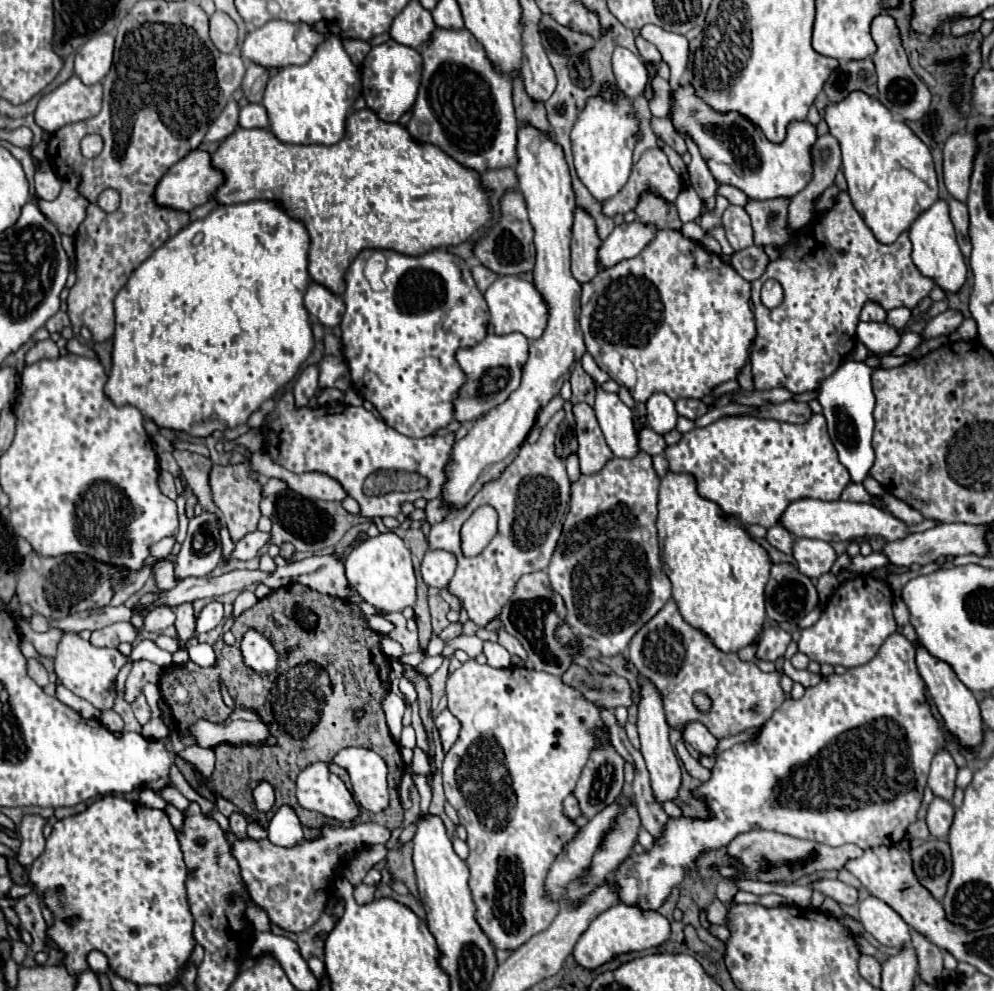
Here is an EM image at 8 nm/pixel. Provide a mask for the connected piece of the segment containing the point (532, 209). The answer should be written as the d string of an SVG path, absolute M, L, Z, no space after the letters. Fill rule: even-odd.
M530 124L520 126L518 130L518 190L522 192L530 224L534 228L534 244L536 244L536 266L534 286L540 290L544 300L550 304L550 320L544 334L538 340L530 342L530 356L522 370L520 386L506 398L506 402L498 404L494 412L486 412L482 420L474 420L466 438L454 444L452 460L446 466L446 484L442 488L444 502L448 506L462 508L470 502L470 498L482 488L484 482L498 478L502 470L514 460L518 448L526 440L530 428L536 422L538 412L560 394L562 384L570 378L574 364L586 352L582 332L578 328L578 304L580 304L580 284L574 280L570 272L570 238L572 238L572 220L576 208L576 196L570 184L570 170L564 158L564 150L554 144L550 136L542 136L538 128L530 128Z

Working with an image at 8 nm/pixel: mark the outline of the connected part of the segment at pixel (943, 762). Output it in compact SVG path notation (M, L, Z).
M942 750L934 756L932 760L932 768L928 774L928 788L934 792L934 796L944 798L944 800L952 800L954 796L954 788L956 788L956 772L958 766L954 764L950 752Z

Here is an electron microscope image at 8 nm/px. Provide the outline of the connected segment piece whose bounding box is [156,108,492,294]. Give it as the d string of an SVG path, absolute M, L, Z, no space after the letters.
M364 108L350 114L346 136L334 146L286 144L268 128L238 128L218 146L212 160L206 150L196 148L178 160L156 186L156 202L160 206L186 212L208 202L212 194L220 204L280 200L292 218L298 218L308 226L312 240L308 270L312 280L324 284L334 294L342 294L346 290L344 272L350 266L350 256L358 256L364 248L388 248L408 256L420 256L434 248L468 242L490 220L492 192L482 188L482 176L472 168L450 160L450 156L440 148L434 148L434 144L412 140L410 132L400 122L384 122L374 110Z

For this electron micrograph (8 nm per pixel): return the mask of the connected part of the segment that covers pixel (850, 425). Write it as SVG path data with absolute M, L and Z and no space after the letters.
M846 360L842 366L828 378L824 378L818 386L818 402L824 408L824 416L828 422L828 434L836 446L842 466L850 472L850 480L862 484L864 478L870 474L874 464L874 450L872 450L872 432L874 432L874 394L870 384L872 368L864 362Z

